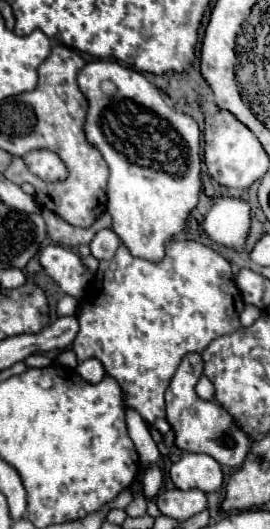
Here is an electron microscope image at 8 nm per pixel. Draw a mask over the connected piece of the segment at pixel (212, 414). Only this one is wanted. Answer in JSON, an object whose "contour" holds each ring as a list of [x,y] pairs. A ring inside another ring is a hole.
{"contour":[[[189,353],[181,361],[179,369],[175,371],[171,385],[165,391],[165,411],[167,421],[171,429],[175,431],[175,445],[181,451],[193,451],[193,453],[207,453],[213,459],[217,459],[219,465],[225,467],[239,467],[249,451],[249,437],[237,421],[215,401],[203,401],[195,393],[195,385],[199,377],[203,375],[203,359],[201,353]]]}

